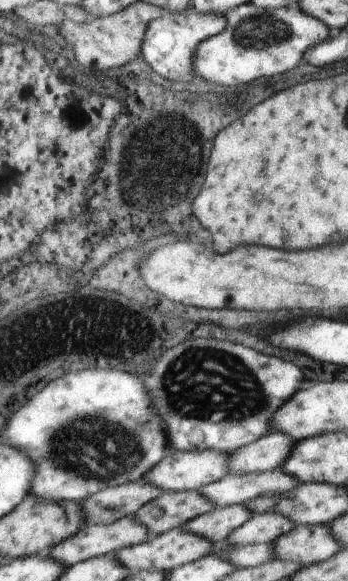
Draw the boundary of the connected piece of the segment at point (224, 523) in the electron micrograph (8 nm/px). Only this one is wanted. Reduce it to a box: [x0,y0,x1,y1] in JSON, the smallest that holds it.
[183,505,253,544]

